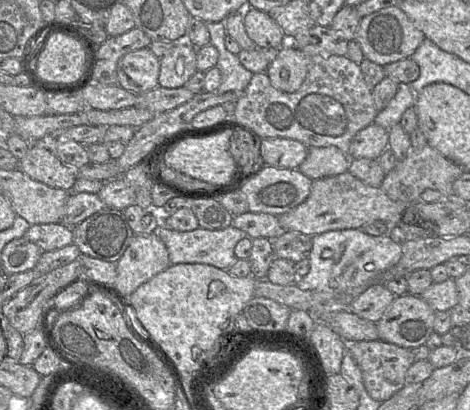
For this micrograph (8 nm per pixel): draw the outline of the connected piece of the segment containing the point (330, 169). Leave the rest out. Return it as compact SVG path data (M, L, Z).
M335 146L327 147L308 147L308 152L305 160L300 164L298 170L312 180L337 176L345 173L349 169L351 158L344 154L339 148Z

